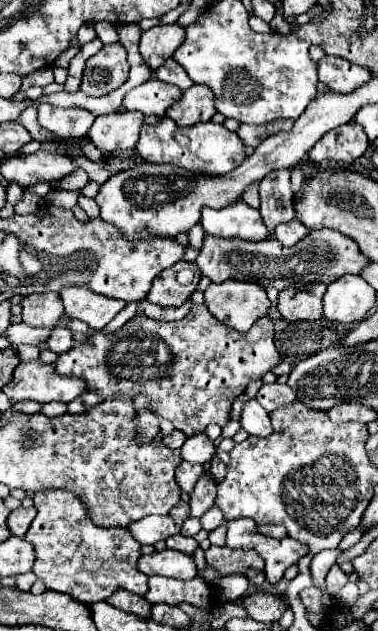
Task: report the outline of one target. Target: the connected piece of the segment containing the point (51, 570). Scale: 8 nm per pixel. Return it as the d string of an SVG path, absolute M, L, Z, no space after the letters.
M38 492L34 496L34 506L38 516L26 532L26 540L34 544L36 552L32 572L48 590L64 592L82 604L106 600L120 588L144 596L148 590L148 576L138 570L142 552L128 528L94 526L72 492Z

